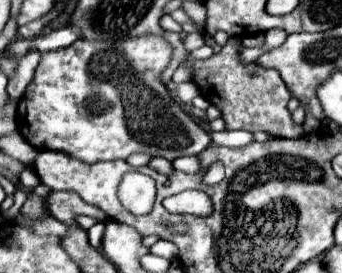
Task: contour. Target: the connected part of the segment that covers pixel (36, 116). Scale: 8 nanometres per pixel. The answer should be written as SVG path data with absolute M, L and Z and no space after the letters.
M145 34L119 42L77 40L67 48L45 52L35 78L19 100L19 130L35 148L65 152L83 162L125 160L139 150L167 160L201 154L209 146L207 130L171 98L167 86L161 82L161 72L167 68L171 56L173 46L161 34Z

